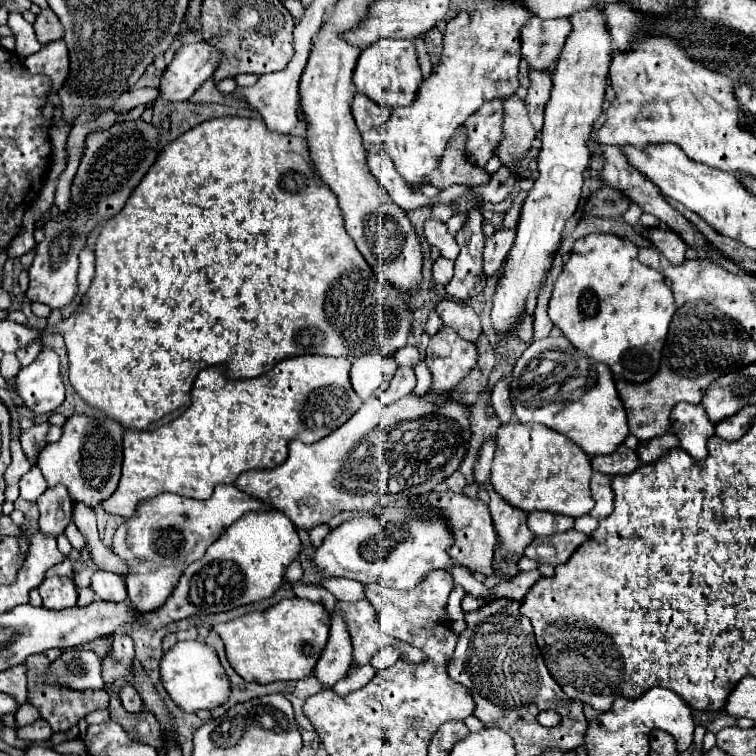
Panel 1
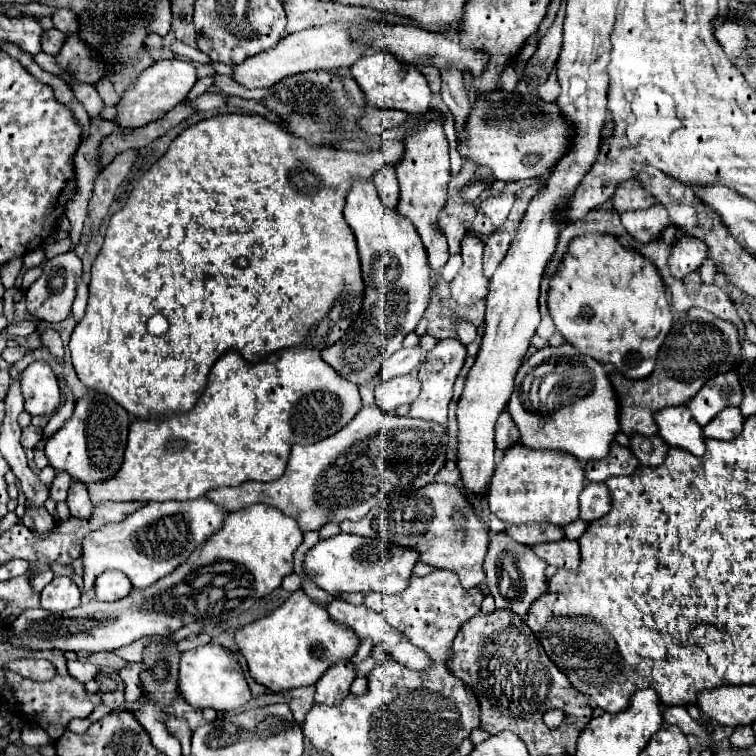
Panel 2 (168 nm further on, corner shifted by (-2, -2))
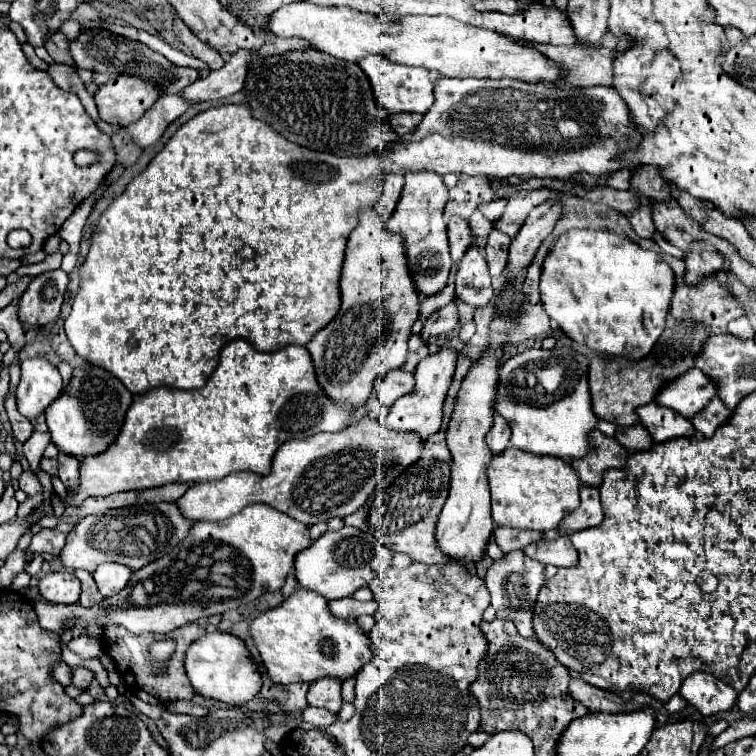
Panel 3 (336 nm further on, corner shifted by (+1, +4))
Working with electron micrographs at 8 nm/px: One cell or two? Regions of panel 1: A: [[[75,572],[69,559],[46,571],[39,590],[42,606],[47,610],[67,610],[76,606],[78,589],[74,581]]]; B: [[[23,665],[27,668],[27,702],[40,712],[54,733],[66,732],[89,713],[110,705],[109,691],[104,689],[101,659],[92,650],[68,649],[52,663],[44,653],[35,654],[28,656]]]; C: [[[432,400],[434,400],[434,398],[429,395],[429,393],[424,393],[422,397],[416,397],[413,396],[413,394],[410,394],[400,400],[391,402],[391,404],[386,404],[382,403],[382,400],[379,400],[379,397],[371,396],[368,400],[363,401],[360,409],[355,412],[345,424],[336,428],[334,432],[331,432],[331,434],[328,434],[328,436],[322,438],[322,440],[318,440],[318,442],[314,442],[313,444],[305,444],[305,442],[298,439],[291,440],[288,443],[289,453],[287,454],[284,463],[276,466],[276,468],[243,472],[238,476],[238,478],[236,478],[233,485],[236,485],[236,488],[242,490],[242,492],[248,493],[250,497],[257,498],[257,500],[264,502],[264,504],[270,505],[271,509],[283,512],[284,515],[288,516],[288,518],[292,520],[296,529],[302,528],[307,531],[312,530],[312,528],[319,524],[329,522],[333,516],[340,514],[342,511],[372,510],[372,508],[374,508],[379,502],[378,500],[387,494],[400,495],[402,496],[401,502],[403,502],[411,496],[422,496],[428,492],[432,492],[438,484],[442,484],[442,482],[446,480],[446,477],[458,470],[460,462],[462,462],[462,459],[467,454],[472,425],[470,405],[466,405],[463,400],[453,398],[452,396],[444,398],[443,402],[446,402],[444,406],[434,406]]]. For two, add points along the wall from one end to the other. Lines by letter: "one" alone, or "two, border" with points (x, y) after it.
A: two, border (45, 578), (53, 575), (65, 575), (73, 579)
B: two, border (51, 663), (42, 675), (51, 682), (62, 683), (74, 689), (103, 688)
C: one

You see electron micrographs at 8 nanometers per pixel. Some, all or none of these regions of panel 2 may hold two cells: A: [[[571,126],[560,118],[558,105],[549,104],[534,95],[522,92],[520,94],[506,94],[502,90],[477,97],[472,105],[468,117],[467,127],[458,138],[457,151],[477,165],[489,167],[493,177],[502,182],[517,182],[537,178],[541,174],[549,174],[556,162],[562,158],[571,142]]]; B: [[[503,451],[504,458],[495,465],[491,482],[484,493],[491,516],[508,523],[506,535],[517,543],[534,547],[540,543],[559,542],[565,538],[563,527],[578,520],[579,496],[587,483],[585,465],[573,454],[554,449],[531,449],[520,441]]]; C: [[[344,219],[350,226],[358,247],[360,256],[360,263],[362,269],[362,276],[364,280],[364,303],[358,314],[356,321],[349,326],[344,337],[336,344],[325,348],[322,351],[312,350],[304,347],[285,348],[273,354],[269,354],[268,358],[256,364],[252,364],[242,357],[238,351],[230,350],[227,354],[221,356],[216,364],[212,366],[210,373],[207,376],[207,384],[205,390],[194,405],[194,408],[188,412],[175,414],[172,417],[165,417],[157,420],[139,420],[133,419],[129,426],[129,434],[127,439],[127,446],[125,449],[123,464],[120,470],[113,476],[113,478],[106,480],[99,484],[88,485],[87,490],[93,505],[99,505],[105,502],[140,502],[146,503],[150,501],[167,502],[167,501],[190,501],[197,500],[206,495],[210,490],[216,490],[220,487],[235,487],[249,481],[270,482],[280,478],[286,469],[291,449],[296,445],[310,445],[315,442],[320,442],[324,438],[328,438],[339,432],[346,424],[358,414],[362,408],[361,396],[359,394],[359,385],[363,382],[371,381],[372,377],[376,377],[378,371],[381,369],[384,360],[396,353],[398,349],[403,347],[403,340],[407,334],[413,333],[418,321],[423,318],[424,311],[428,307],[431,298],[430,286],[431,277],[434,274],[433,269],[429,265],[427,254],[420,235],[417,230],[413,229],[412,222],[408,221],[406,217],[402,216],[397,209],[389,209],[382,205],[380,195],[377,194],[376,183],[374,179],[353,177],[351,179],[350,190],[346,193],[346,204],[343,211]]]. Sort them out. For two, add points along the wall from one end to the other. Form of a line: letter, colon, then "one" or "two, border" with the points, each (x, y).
A: one
B: two, border (508, 525), (544, 523), (563, 526)
C: two, border (321, 351), (320, 356), (326, 362), (342, 376), (358, 385)

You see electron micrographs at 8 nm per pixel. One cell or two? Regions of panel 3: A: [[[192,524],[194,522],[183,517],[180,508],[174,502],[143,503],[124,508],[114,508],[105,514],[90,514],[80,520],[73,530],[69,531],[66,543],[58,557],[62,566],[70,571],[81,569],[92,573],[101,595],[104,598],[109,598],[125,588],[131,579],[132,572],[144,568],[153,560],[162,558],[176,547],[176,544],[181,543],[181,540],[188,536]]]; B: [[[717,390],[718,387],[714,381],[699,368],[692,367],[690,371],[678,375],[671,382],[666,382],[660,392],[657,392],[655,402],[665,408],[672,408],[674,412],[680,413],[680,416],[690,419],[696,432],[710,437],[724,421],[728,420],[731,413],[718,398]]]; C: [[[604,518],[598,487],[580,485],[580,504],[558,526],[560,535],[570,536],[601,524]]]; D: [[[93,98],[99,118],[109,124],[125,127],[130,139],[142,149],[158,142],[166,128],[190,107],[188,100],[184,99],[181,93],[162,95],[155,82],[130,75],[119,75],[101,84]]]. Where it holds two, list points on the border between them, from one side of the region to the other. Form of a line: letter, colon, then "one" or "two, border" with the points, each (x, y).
A: two, border (132, 571), (120, 563), (104, 561), (91, 572)
B: two, border (716, 396), (703, 407), (690, 419)
C: one
D: two, border (162, 95), (139, 119), (125, 127)

